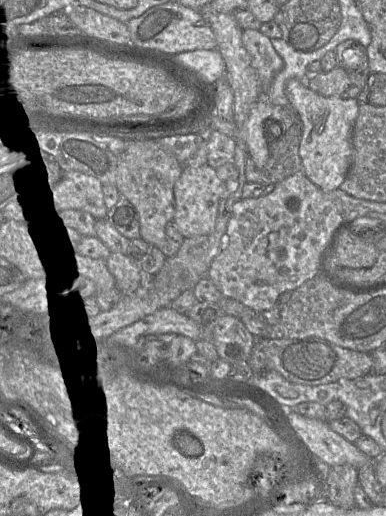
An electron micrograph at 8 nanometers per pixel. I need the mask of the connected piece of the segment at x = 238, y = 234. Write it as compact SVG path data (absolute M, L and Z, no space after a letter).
M303 171L297 172L287 177L283 181L275 184L273 190L269 194L258 198L240 199L233 204L231 216L227 223L223 247L219 254L211 262L206 277L219 289L223 297L239 301L244 306L252 309L256 313L262 313L263 311L270 310L274 306L279 295L286 291L293 291L306 281L319 275L318 261L320 253L322 252L330 238L343 224L342 220L343 218L340 212L338 211L335 204L326 197L326 193L322 191L319 187L317 187L315 184L313 184L305 176Z

